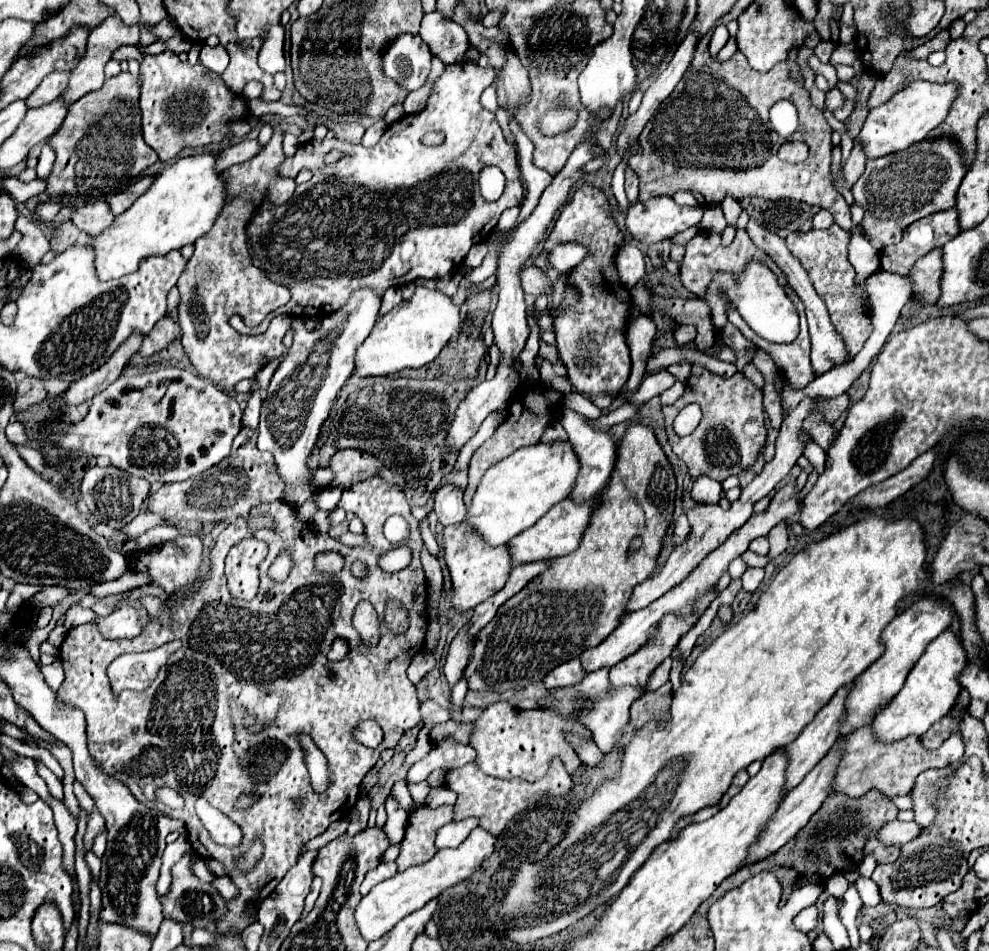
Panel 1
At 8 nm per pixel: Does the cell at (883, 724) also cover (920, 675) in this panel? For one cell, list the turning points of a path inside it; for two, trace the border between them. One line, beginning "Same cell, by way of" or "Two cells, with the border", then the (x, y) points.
Same cell, by way of (902, 719), (920, 688)

